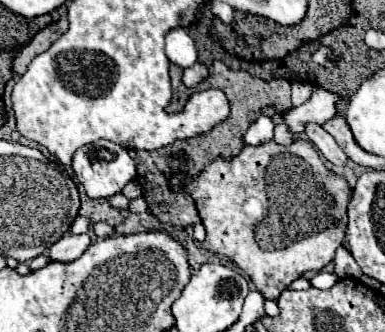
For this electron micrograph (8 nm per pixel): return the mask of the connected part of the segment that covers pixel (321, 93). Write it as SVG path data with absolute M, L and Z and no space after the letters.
M321 86L315 88L309 102L305 102L299 108L293 108L283 114L283 120L293 136L299 136L305 132L307 124L325 124L335 116L335 102L339 100L339 94L333 94Z

